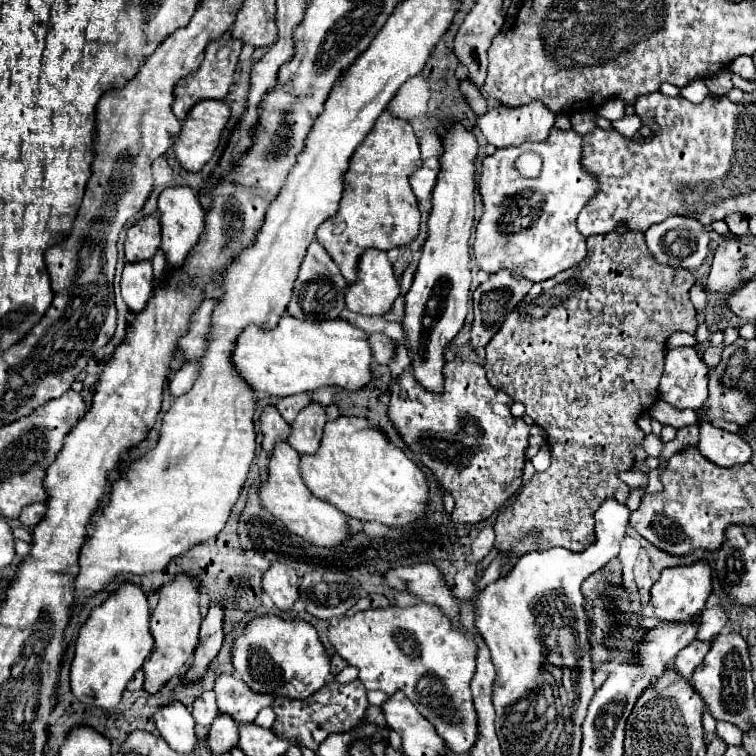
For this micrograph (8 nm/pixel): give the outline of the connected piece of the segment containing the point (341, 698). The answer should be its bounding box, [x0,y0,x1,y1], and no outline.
[273,681,369,751]

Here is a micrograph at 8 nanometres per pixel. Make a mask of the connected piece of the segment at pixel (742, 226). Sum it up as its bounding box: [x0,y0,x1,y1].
[724,213,749,236]

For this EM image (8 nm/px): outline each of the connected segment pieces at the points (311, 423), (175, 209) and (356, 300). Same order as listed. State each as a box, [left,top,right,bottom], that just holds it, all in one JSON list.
[[287,401,325,453],[159,187,203,269],[345,249,399,315]]

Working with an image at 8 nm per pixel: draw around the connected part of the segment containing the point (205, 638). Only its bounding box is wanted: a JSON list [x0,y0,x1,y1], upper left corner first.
[187,601,225,681]

